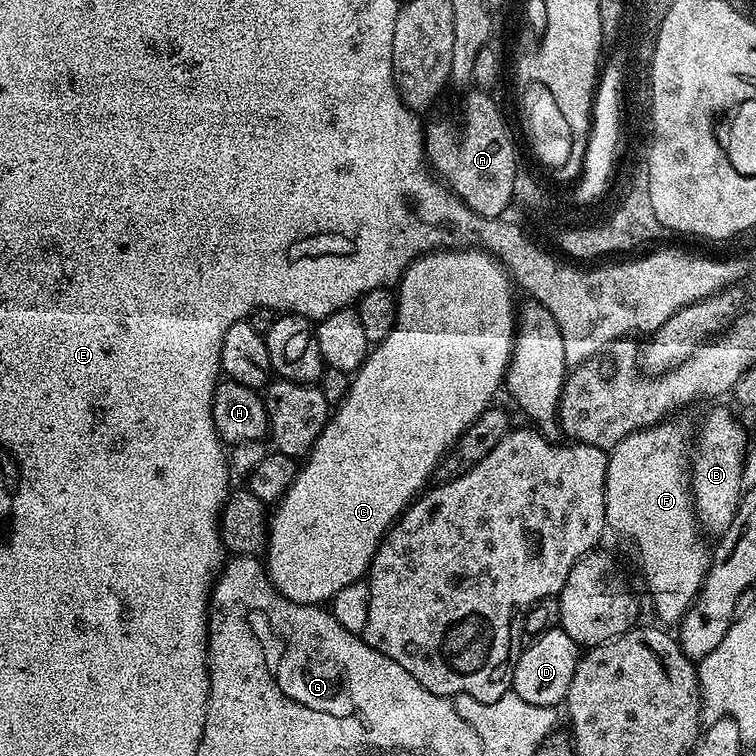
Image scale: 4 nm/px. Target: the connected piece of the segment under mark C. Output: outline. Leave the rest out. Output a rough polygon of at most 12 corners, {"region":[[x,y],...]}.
{"region":[[419,256],[268,526],[295,604],[364,580],[501,391],[503,264]]}

